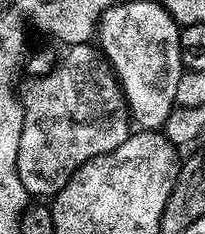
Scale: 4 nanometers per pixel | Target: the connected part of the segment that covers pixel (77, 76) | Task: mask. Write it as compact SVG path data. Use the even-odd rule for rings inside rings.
M92 42L72 43L60 53L61 60L45 75L46 81L54 83L57 88L52 91L51 88L45 87L40 91L39 88L33 87L23 95L25 116L23 133L19 133L17 172L19 181L23 181L23 189L27 189L31 197L57 195L84 163L103 153L111 153L111 149L119 149L119 145L123 145L123 141L127 141L131 134L129 106L124 92L121 91L121 83L108 59Z

